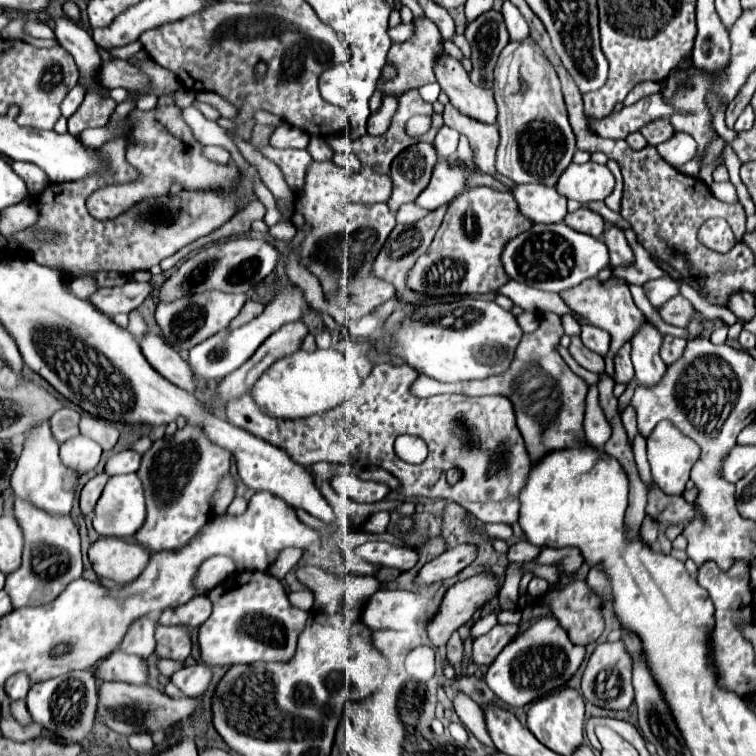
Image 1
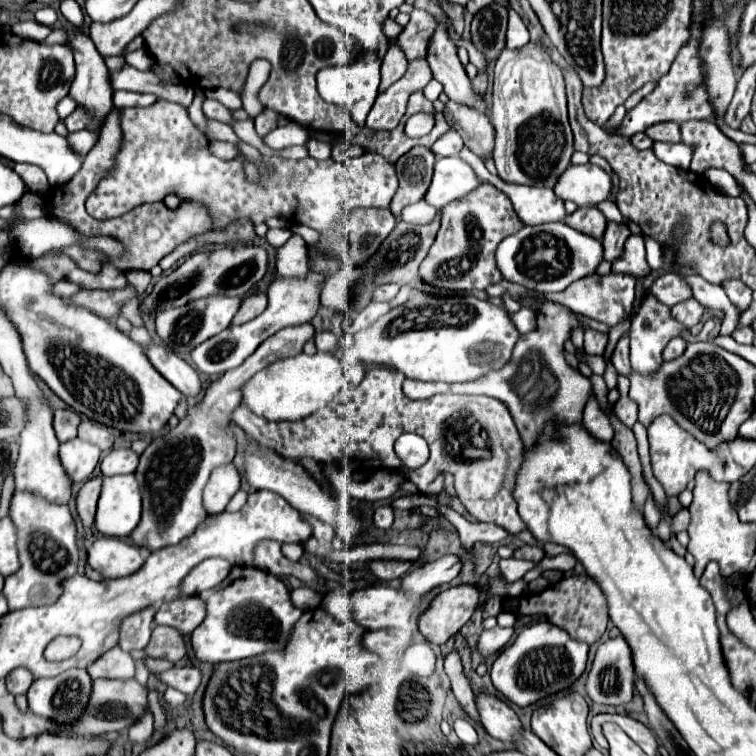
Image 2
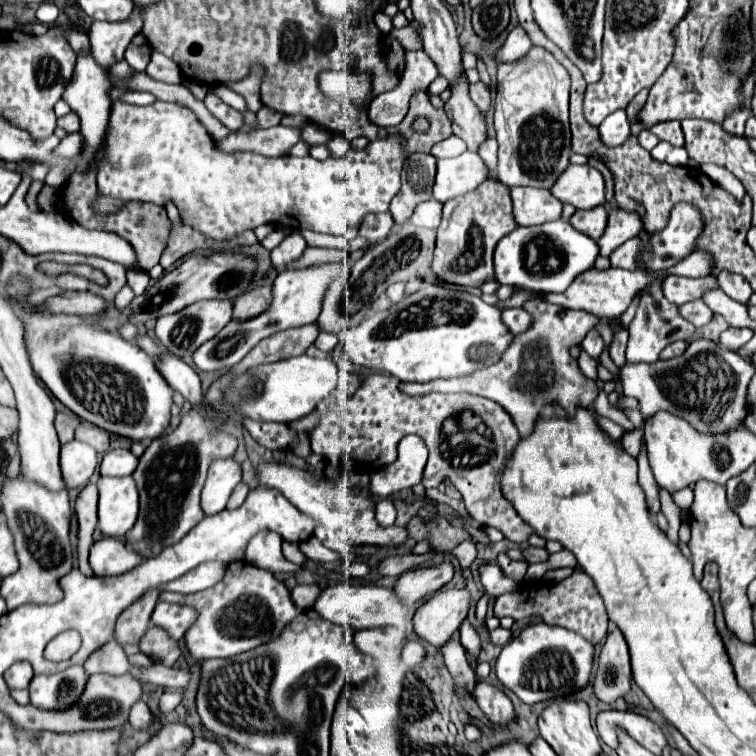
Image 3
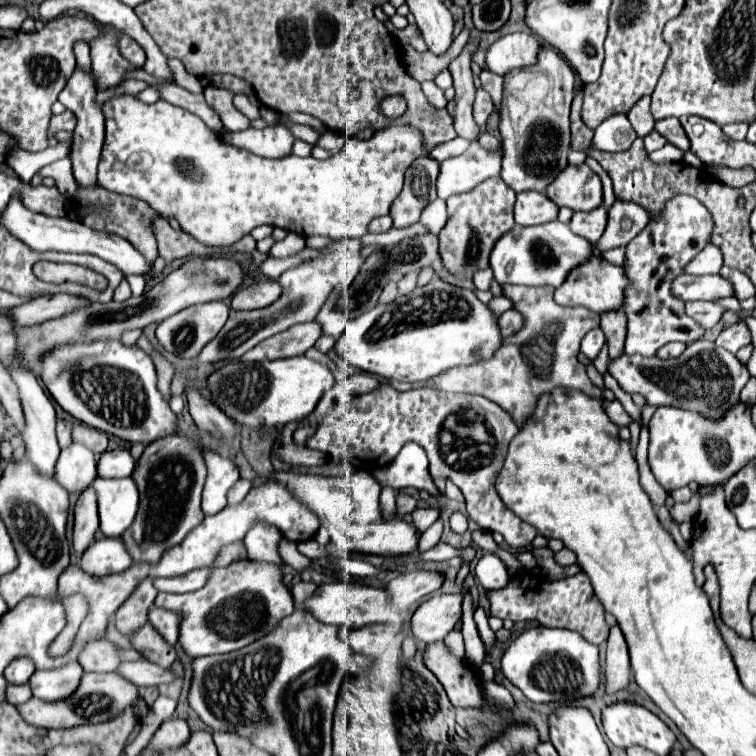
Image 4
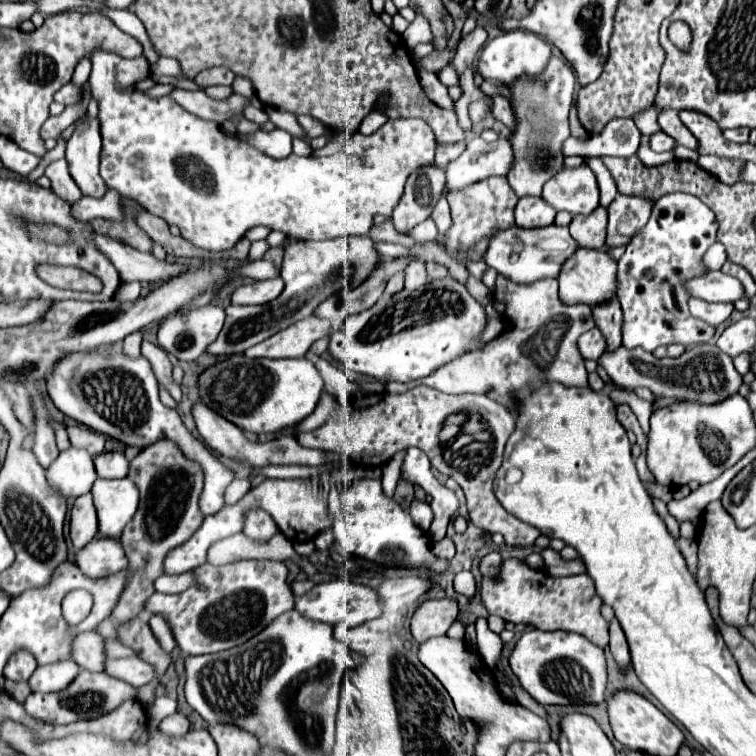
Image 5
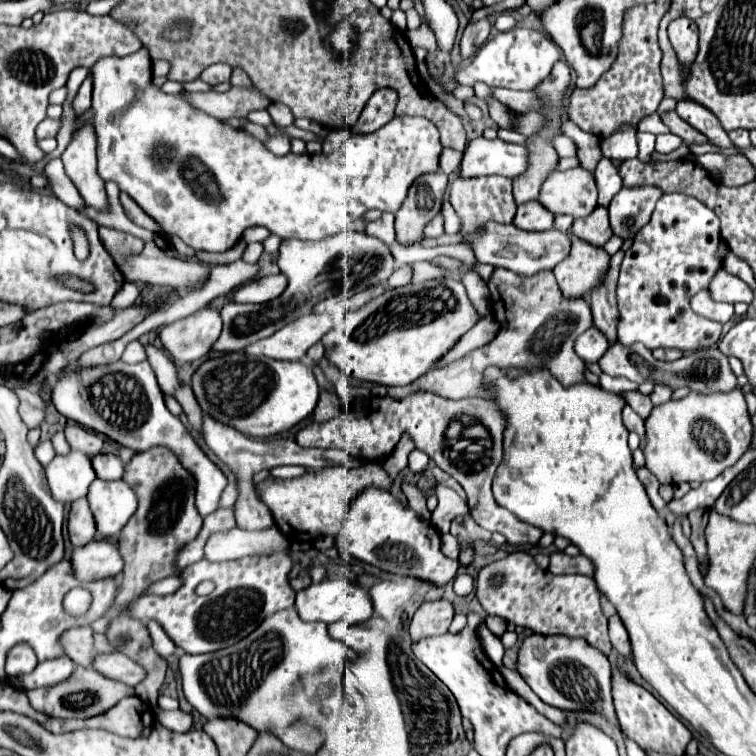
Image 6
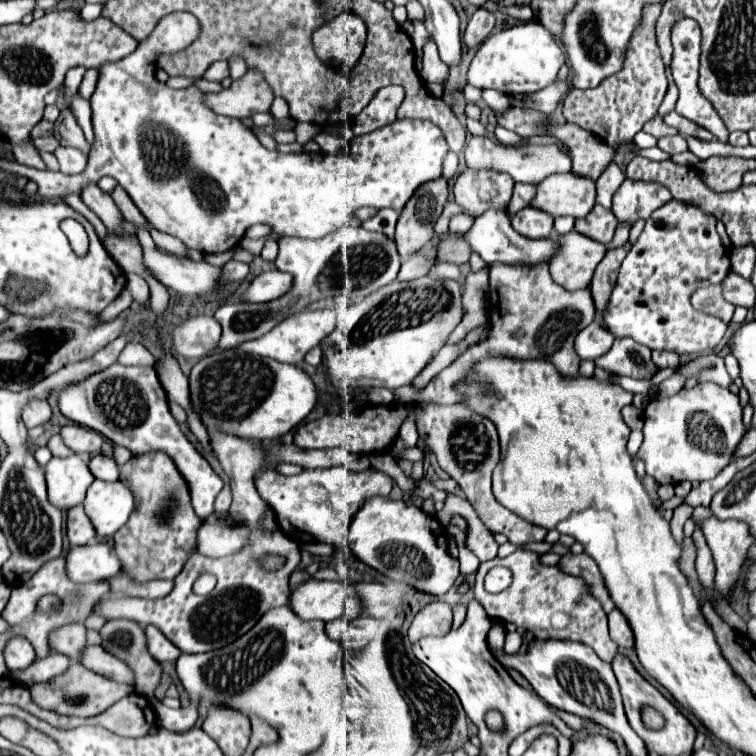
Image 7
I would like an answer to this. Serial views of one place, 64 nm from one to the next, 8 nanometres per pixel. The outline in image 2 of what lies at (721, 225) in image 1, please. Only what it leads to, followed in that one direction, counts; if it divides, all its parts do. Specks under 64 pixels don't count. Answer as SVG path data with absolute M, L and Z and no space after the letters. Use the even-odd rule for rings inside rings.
M714 224L712 228L710 228L710 236L712 236L712 242L714 244L728 244L728 232L726 232L726 228L724 228L724 224Z

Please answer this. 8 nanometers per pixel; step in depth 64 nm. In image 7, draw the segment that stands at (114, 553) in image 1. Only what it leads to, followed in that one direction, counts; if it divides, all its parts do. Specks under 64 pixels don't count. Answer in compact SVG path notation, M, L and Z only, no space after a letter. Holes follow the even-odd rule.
M96 542L72 548L66 558L66 570L72 580L86 584L116 576L122 570L122 564L108 544Z

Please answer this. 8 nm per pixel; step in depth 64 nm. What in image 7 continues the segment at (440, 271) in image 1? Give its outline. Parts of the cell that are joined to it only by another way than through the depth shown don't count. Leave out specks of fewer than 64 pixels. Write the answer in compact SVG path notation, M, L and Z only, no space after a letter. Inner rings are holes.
M464 170L454 184L454 202L466 216L480 216L488 208L508 210L514 180L508 174L492 170Z

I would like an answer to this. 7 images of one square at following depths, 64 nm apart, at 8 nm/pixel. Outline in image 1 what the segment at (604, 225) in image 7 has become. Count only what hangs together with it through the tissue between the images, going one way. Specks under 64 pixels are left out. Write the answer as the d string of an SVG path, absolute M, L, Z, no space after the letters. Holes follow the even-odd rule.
M580 208L580 210L572 212L572 214L566 214L564 222L570 228L574 228L578 232L584 232L588 236L600 238L602 232L604 232L604 220L602 220L602 216L592 212L592 210L588 210L588 208Z

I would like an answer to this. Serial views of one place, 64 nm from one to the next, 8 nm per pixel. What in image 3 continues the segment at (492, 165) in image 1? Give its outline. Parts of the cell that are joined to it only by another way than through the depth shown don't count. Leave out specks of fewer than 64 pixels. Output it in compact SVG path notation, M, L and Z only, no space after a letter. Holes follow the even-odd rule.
M454 86L444 110L452 122L454 134L468 144L470 152L478 152L480 144L488 140L488 130L484 114L474 106L474 102L468 96L468 88Z

